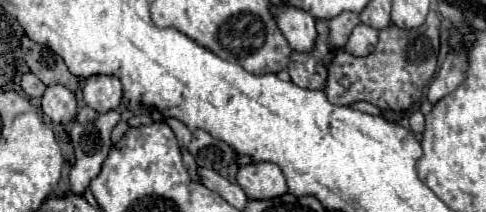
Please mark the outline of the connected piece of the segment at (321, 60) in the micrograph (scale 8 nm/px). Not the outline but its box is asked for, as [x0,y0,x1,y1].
[288,19,336,89]

